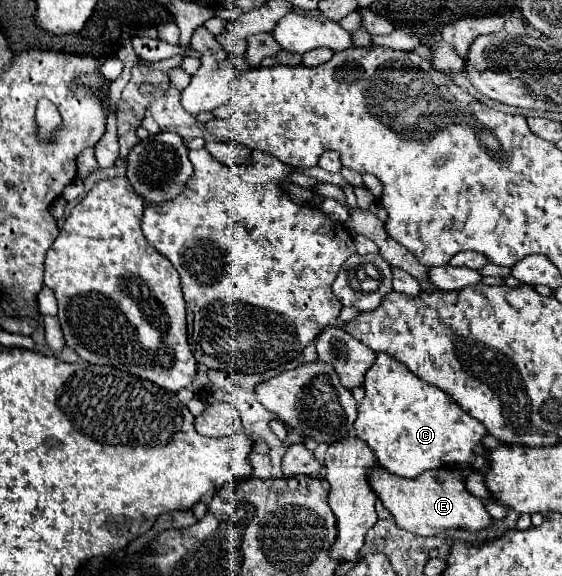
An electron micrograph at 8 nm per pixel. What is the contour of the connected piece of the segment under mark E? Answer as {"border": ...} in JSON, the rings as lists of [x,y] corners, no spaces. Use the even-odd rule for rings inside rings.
{"border":[[[374,467],[370,473],[370,485],[384,507],[394,515],[398,527],[420,537],[434,537],[454,529],[478,533],[494,523],[484,507],[484,501],[466,491],[464,477],[458,471],[438,469],[424,471],[418,479],[402,479],[384,467]]]}

